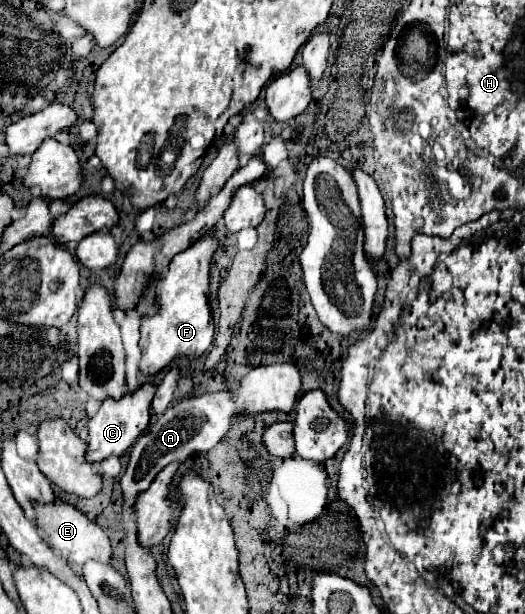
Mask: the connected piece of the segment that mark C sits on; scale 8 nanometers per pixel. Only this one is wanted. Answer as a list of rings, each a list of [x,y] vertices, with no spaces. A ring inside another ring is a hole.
[[[142,384],[138,390],[128,392],[120,400],[104,400],[96,416],[90,420],[90,436],[88,436],[88,462],[102,462],[104,458],[116,454],[124,456],[132,444],[138,440],[138,436],[148,428],[150,424],[150,404],[152,396],[156,394],[156,384]]]

